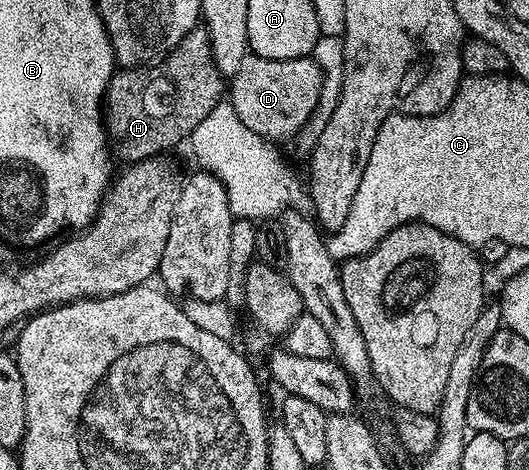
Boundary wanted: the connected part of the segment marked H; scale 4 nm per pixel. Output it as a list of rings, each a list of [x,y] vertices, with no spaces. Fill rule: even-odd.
[[[195,29],[183,37],[183,41],[176,49],[170,51],[163,60],[165,66],[165,79],[169,82],[169,96],[160,99],[157,96],[157,67],[146,66],[144,69],[131,67],[128,69],[114,70],[109,88],[105,91],[103,104],[103,122],[107,136],[108,146],[112,154],[122,159],[122,164],[138,163],[144,159],[151,159],[165,153],[168,147],[176,143],[183,144],[190,138],[197,125],[223,99],[223,76],[213,64],[213,50],[209,44],[209,36],[204,30]]]

